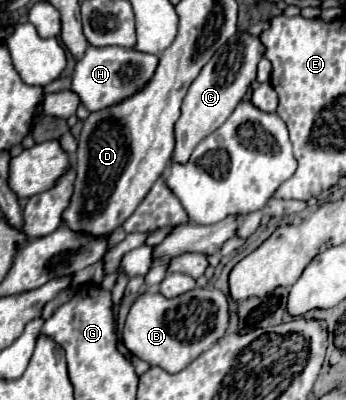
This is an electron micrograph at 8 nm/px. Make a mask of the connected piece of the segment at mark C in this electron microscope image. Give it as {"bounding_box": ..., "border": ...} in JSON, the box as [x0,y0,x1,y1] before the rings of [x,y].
{"bounding_box":[172,32,262,164],"border":[[[236,32],[214,56],[212,60],[202,68],[198,78],[192,82],[186,100],[182,102],[182,116],[178,118],[174,126],[174,138],[176,148],[172,154],[172,162],[186,164],[190,160],[190,154],[194,148],[210,134],[214,132],[236,108],[236,104],[246,94],[248,86],[256,78],[256,66],[262,58],[262,44],[256,36],[248,36],[246,32]]]}

